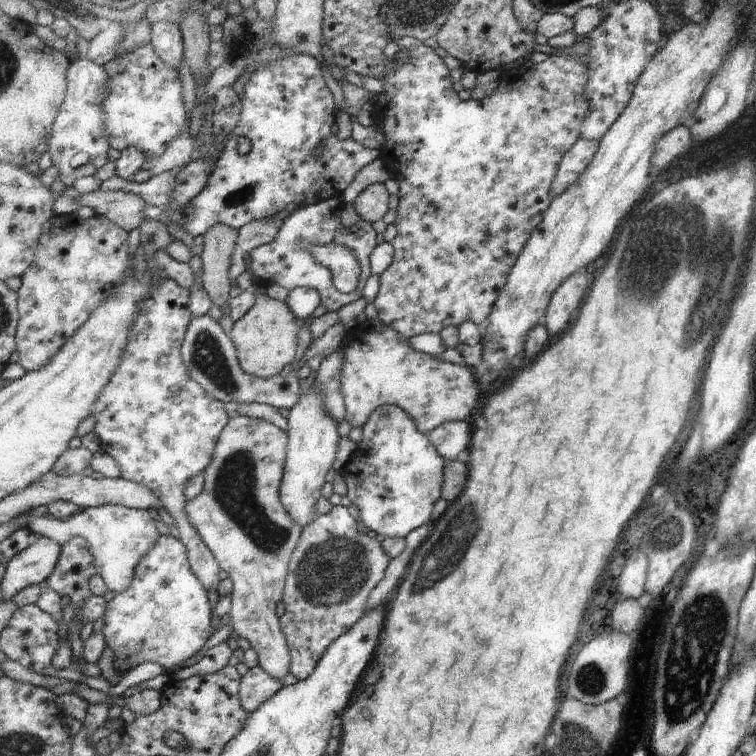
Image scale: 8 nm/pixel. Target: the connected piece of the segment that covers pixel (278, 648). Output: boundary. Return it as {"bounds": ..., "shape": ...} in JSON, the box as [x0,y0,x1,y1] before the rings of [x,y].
{"bounds":[185,416,304,681],"shape":[[[237,416],[229,420],[227,428],[221,432],[217,448],[213,452],[213,462],[204,472],[205,486],[197,498],[188,500],[185,510],[189,522],[201,534],[205,544],[213,551],[221,568],[233,582],[231,592],[231,626],[239,637],[245,638],[251,648],[257,651],[260,666],[273,678],[282,681],[292,667],[292,657],[284,629],[275,614],[277,604],[284,599],[290,560],[297,550],[304,527],[299,526],[281,502],[281,482],[287,460],[287,434],[277,434],[277,425],[250,417]]]}

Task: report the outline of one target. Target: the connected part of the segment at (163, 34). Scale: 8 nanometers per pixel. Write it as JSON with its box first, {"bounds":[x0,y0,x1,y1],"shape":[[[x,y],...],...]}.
{"bounds":[152,20,184,70],"shape":[[[165,20],[152,25],[152,44],[155,52],[167,62],[169,68],[179,70],[184,60],[184,38],[181,27]]]}

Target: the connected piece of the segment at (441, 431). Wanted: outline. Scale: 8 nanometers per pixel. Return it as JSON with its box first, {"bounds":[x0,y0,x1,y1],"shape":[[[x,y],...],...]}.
{"bounds":[428,421,471,462],"shape":[[[451,421],[428,434],[429,440],[447,462],[459,458],[471,442],[470,421]]]}

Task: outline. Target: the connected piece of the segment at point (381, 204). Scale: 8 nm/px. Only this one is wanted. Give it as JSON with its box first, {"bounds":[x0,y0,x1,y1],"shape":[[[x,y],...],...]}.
{"bounds":[354,183,390,222],"shape":[[[385,183],[373,184],[361,192],[354,202],[356,212],[365,221],[377,222],[385,218],[385,214],[389,212],[389,195],[390,192]]]}

